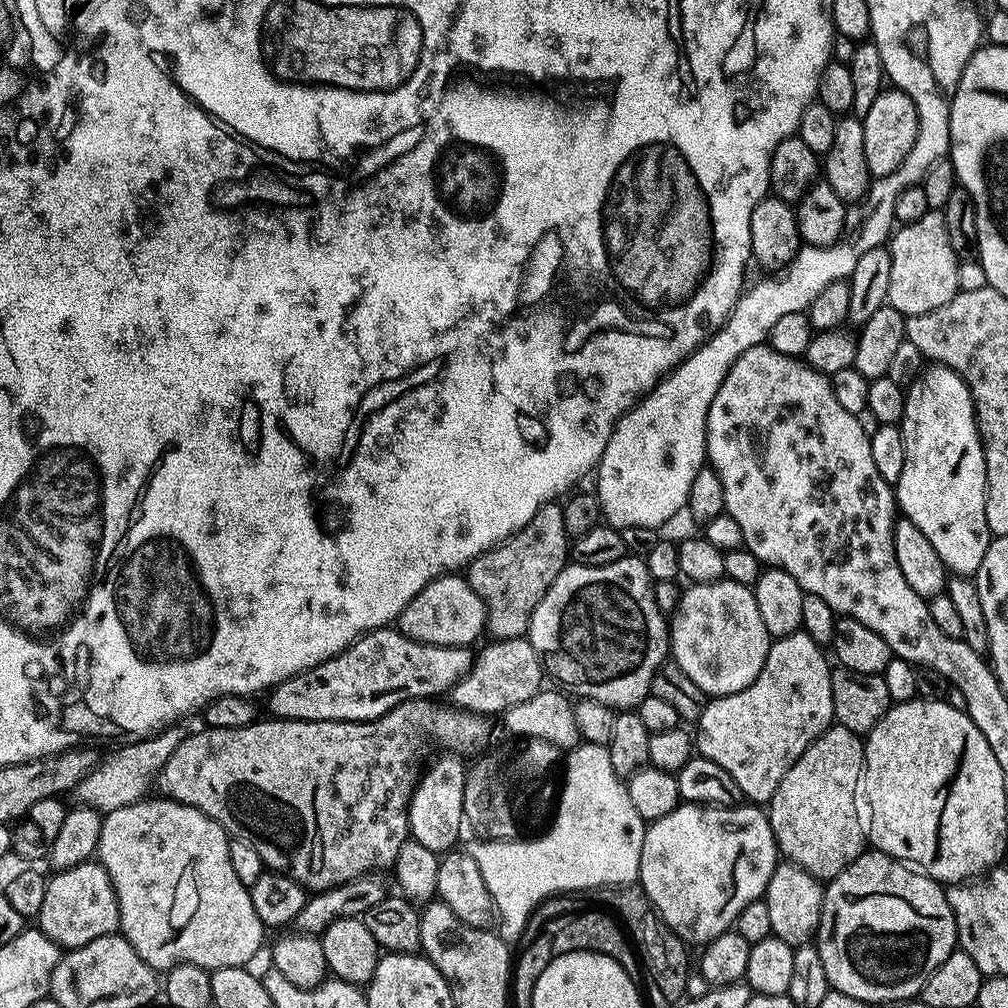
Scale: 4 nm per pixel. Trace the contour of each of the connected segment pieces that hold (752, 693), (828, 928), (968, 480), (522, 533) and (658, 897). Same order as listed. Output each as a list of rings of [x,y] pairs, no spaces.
[[[802,630],[773,639],[768,645],[766,662],[750,687],[729,696],[709,699],[698,721],[700,729],[694,732],[694,744],[699,755],[710,758],[710,762],[718,762],[718,766],[738,782],[741,797],[760,806],[767,805],[774,790],[778,790],[778,782],[786,778],[786,770],[790,770],[790,766],[794,766],[794,762],[798,762],[804,751],[833,723],[832,668],[824,652],[825,649]]]
[[[865,850],[850,867],[842,870],[842,874],[838,874],[834,879],[827,881],[824,888],[824,909],[820,911],[820,926],[816,929],[814,943],[822,958],[822,966],[826,966],[826,978],[829,985],[835,991],[850,994],[850,998],[864,1000],[869,1006],[876,1006],[876,1004],[886,1006],[892,1000],[911,1000],[919,997],[924,984],[930,978],[930,974],[934,974],[934,970],[938,970],[938,966],[942,966],[942,962],[946,962],[946,958],[957,947],[958,941],[956,923],[954,922],[954,914],[950,910],[948,893],[937,881],[924,875],[915,867],[895,860],[893,856],[888,856],[884,852]]]
[[[933,363],[925,367],[904,393],[904,413],[899,422],[902,442],[906,446],[906,466],[902,478],[894,485],[894,499],[903,519],[914,522],[930,541],[930,546],[942,558],[945,569],[958,576],[975,577],[990,543],[986,522],[986,462],[984,442],[980,438],[980,425],[976,423],[976,407],[972,391],[954,370],[944,364]]]
[[[553,502],[539,508],[534,518],[530,518],[530,522],[526,522],[526,526],[522,526],[514,535],[507,540],[501,540],[495,548],[483,552],[479,558],[472,561],[466,569],[466,579],[488,607],[487,631],[493,632],[491,635],[497,640],[509,640],[515,636],[523,637],[530,626],[538,602],[542,602],[546,590],[550,590],[554,578],[558,578],[558,574],[569,560],[570,537],[566,530],[564,510],[559,503]]]
[[[681,802],[673,812],[645,827],[638,884],[660,913],[664,927],[689,946],[703,946],[718,938],[718,934],[729,931],[735,925],[738,914],[742,914],[750,902],[761,899],[767,893],[777,863],[776,839],[763,807],[752,802],[731,806]]]

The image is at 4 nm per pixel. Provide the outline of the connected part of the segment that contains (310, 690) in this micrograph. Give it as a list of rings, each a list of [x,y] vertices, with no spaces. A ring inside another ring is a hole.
[[[389,626],[387,628],[375,628],[372,632],[367,632],[359,640],[352,641],[344,651],[339,652],[337,656],[332,659],[322,662],[318,666],[308,668],[306,671],[300,673],[299,676],[292,676],[288,680],[283,680],[277,684],[275,688],[271,689],[268,700],[268,708],[273,717],[278,720],[351,720],[351,721],[370,721],[378,719],[380,716],[386,714],[391,708],[399,708],[408,700],[419,700],[421,698],[434,698],[442,692],[447,693],[452,689],[456,683],[461,680],[468,671],[472,669],[472,662],[474,659],[474,652],[471,647],[461,646],[458,648],[451,648],[450,646],[438,646],[437,644],[423,644],[418,640],[412,640],[411,637],[405,636],[400,631],[399,627]]]

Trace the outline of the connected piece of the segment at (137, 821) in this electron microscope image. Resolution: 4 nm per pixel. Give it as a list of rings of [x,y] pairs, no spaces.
[[[159,798],[160,800],[145,799],[139,804],[122,806],[118,810],[107,813],[102,822],[102,834],[100,835],[100,846],[98,849],[99,863],[104,865],[108,876],[112,879],[112,885],[116,891],[118,904],[120,906],[120,927],[119,931],[134,946],[134,950],[140,955],[151,968],[157,970],[167,970],[173,968],[175,964],[197,964],[200,968],[215,970],[218,968],[238,968],[251,965],[251,960],[255,958],[256,951],[260,948],[260,943],[264,940],[266,925],[258,918],[254,910],[252,893],[249,885],[238,882],[238,874],[234,874],[234,865],[230,862],[230,839],[222,825],[214,822],[202,810],[198,810],[189,804],[180,804],[176,800]]]

